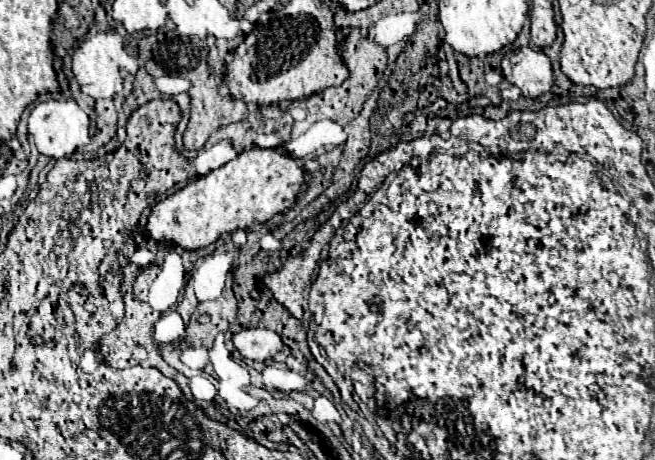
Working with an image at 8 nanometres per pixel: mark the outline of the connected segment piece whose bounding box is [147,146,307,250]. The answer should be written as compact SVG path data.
M253 146L225 166L199 176L183 190L155 204L147 228L157 242L171 242L185 250L197 250L237 228L253 228L253 224L263 224L275 214L289 210L305 186L305 176L299 158L279 148Z

